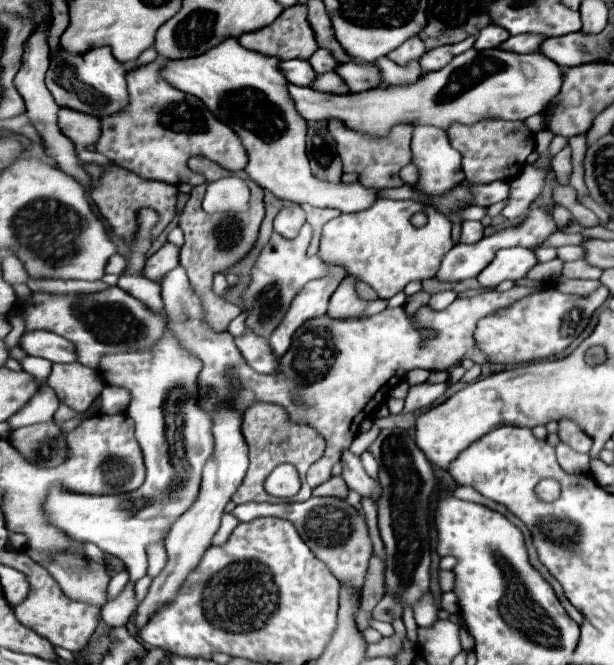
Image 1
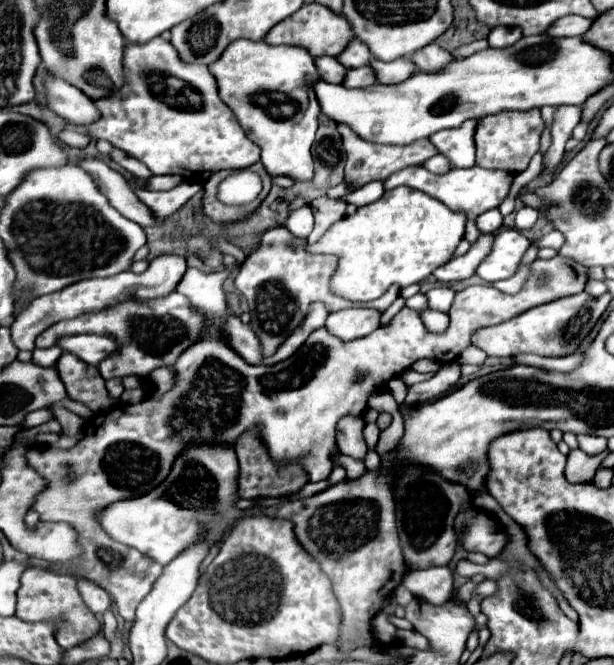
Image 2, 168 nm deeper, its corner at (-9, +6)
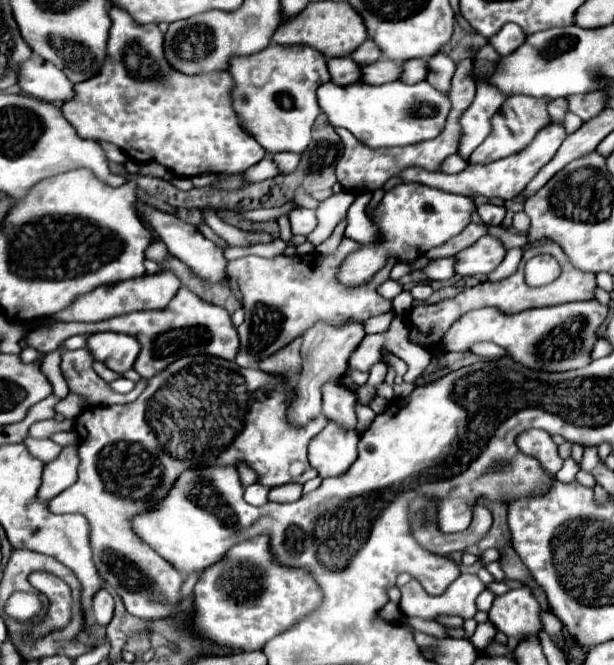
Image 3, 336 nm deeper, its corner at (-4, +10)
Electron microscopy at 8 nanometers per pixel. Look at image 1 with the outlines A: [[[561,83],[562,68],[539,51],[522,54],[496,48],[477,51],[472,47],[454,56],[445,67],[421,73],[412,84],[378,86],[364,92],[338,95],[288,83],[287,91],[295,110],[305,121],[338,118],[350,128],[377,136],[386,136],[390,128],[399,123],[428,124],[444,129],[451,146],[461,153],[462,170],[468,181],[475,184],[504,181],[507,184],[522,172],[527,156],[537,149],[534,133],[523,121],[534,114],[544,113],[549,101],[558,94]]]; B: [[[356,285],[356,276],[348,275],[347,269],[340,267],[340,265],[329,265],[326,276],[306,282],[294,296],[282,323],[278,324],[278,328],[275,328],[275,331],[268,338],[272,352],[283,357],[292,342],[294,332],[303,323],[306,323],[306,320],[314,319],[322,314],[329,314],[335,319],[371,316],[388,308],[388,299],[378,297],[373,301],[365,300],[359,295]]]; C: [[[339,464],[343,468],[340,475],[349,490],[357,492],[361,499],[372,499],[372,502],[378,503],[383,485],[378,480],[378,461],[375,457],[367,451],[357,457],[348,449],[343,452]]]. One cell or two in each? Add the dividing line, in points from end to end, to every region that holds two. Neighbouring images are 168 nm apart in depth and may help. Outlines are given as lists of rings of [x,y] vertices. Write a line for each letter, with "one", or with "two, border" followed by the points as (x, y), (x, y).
A: two, border (522, 121), (487, 116), (472, 123), (454, 121), (444, 129)
B: two, border (347, 274), (328, 299), (326, 313)
C: two, border (360, 457), (359, 460), (364, 471), (370, 477), (377, 479)

